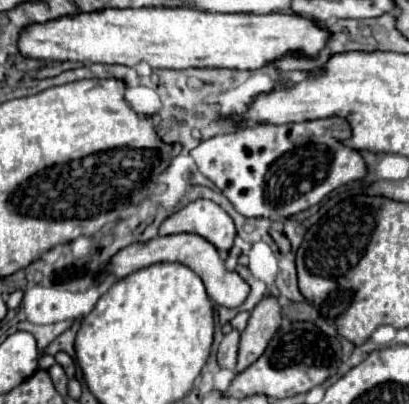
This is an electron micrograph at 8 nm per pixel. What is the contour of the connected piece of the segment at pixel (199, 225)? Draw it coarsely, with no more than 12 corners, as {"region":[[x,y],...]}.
{"region":[[197,199],[169,215],[159,235],[195,233],[229,253],[233,219]]}

